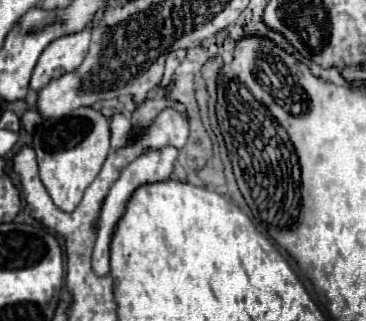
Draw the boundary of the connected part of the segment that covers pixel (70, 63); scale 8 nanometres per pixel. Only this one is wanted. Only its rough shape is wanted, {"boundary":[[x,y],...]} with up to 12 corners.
{"boundary":[[84,32],[54,40],[38,58],[30,88],[78,68],[90,46]]}

